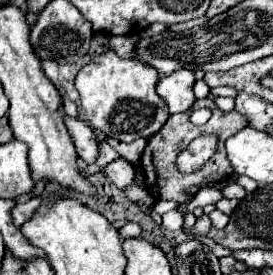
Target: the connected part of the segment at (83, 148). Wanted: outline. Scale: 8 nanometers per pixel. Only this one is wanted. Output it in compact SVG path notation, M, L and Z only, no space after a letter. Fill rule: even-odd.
M65 117L65 123L67 123L67 129L71 131L71 137L75 139L75 147L77 147L77 153L83 161L87 161L89 165L97 161L99 157L99 143L95 139L95 133L93 129L81 121L81 119L71 119L71 117Z

